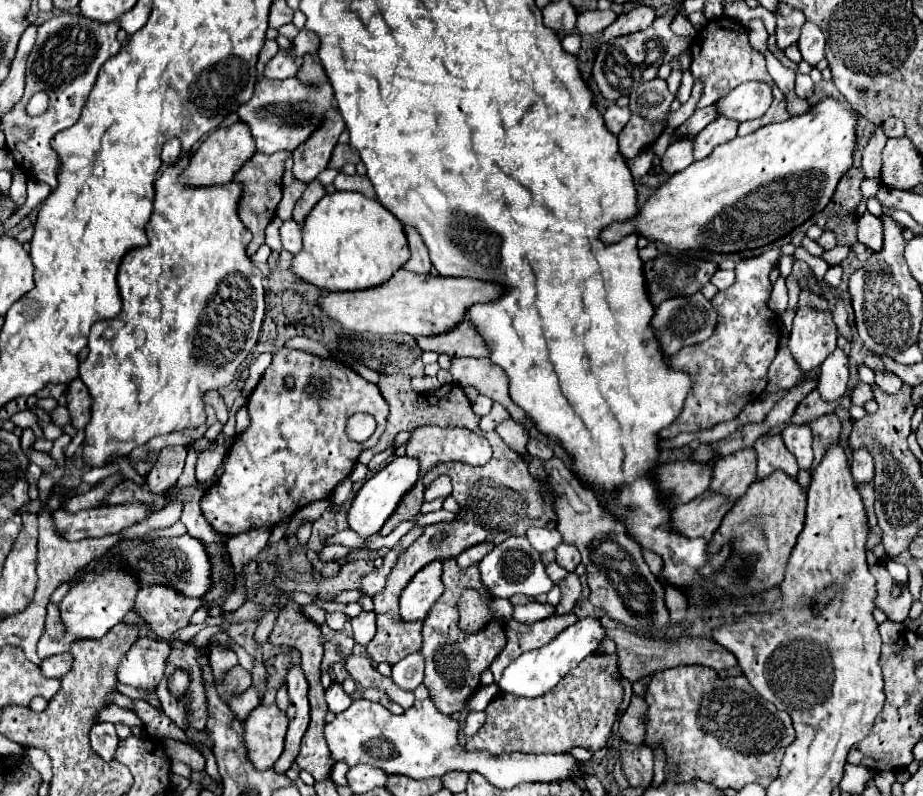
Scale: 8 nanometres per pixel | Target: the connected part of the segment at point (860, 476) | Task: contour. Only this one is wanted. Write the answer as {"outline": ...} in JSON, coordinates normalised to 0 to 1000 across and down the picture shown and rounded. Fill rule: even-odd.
{"outline":[[[930,564],[925,567],[923,572],[923,599],[927,607],[943,607],[945,599],[947,599],[947,579],[945,579],[945,572],[936,564]]]}

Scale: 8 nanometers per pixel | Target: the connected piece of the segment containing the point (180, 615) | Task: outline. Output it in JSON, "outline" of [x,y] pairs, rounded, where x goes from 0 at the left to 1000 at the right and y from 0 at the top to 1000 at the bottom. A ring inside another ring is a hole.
{"outline":[[[165,735],[150,742],[143,765],[160,790],[184,805],[186,795],[202,788],[210,768],[223,760],[217,753],[199,753],[186,740],[178,740],[178,735]]]}

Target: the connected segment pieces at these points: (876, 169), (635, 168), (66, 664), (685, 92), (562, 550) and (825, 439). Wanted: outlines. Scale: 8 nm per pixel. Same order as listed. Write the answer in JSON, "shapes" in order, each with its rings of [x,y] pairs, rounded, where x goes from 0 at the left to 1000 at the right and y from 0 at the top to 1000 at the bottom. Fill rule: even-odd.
{"shapes":[[[[951,157],[951,160],[947,162],[947,170],[945,170],[943,180],[938,182],[938,187],[936,187],[936,192],[934,192],[934,212],[936,212],[936,217],[938,217],[940,222],[953,222],[953,210],[956,210],[953,195],[956,195],[956,187],[958,187],[958,182],[960,182],[960,175],[962,175],[962,172],[958,170],[956,157]]],[[[698,187],[698,195],[693,195],[689,200],[683,200],[683,202],[678,200],[678,207],[680,207],[685,222],[687,225],[698,222],[706,212],[706,200],[709,200],[709,190],[706,187]]],[[[63,820],[63,823],[56,823],[52,828],[46,830],[46,845],[50,851],[61,851],[65,853],[67,848],[74,845],[74,840],[78,838],[78,823],[76,820]]],[[[743,89],[743,92],[739,94],[739,102],[737,102],[737,109],[735,109],[735,119],[732,119],[732,127],[735,127],[735,129],[743,129],[743,127],[745,127],[748,114],[750,114],[750,107],[752,107],[750,92]]],[[[609,682],[602,690],[602,707],[613,717],[622,717],[628,710],[628,692],[622,685]]],[[[899,519],[899,521],[886,524],[884,529],[880,529],[878,539],[880,539],[880,546],[882,546],[882,582],[878,587],[878,594],[880,594],[888,584],[893,569],[897,567],[897,562],[908,554],[910,529],[904,519]]]]}

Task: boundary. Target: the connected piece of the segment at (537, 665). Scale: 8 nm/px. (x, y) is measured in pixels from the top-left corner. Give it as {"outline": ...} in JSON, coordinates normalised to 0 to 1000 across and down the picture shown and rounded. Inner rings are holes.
{"outline":[[[646,775],[626,778],[622,785],[613,788],[594,810],[568,820],[555,835],[550,835],[548,843],[546,843],[546,848],[544,848],[544,853],[542,853],[542,858],[540,858],[540,863],[544,868],[557,871],[561,876],[585,876],[592,868],[596,868],[613,845],[618,845],[622,838],[626,838],[626,833],[633,825],[641,823],[650,813],[650,808],[654,805],[654,800],[657,800],[657,790],[652,788],[650,778],[646,778]]]}

